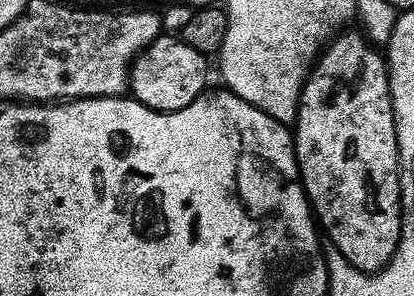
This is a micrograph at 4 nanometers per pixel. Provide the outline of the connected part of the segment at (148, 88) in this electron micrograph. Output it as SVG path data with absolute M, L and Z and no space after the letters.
M170 32L159 34L152 44L142 49L130 68L128 90L132 97L153 110L179 110L188 108L207 89L207 55L183 42Z

